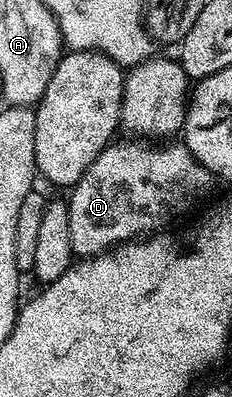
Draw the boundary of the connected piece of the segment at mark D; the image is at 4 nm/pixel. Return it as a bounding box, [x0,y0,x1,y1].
[68,139,216,258]

